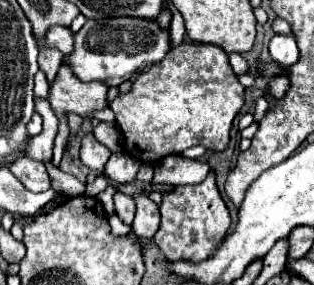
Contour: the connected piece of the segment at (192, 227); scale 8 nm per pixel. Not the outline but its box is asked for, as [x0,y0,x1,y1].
[155,169,231,263]

